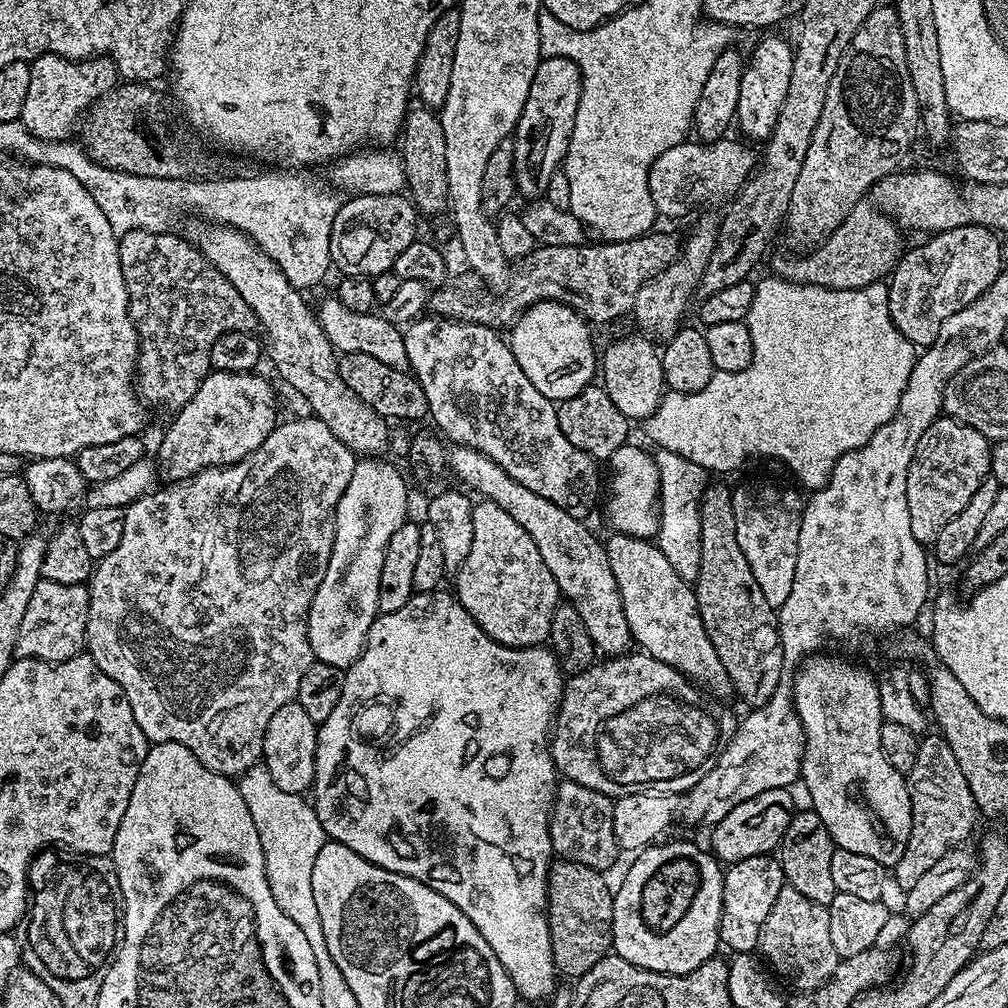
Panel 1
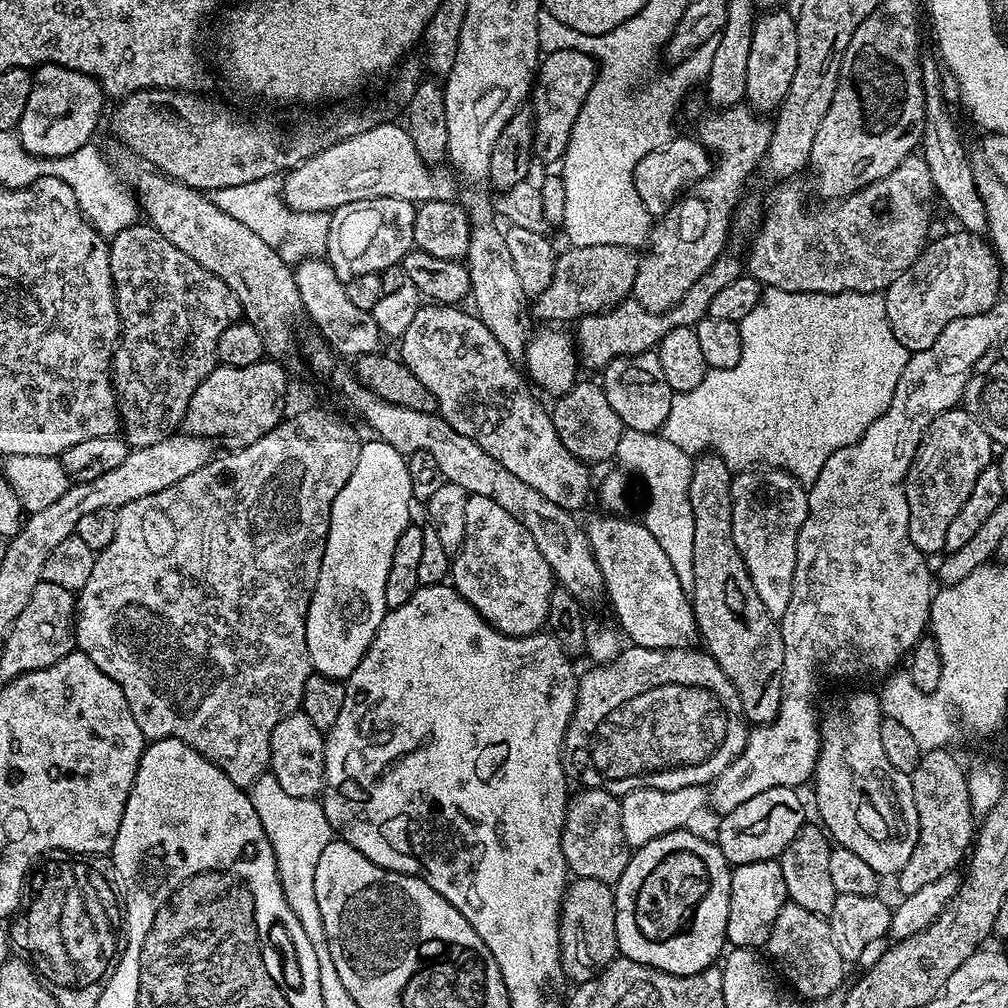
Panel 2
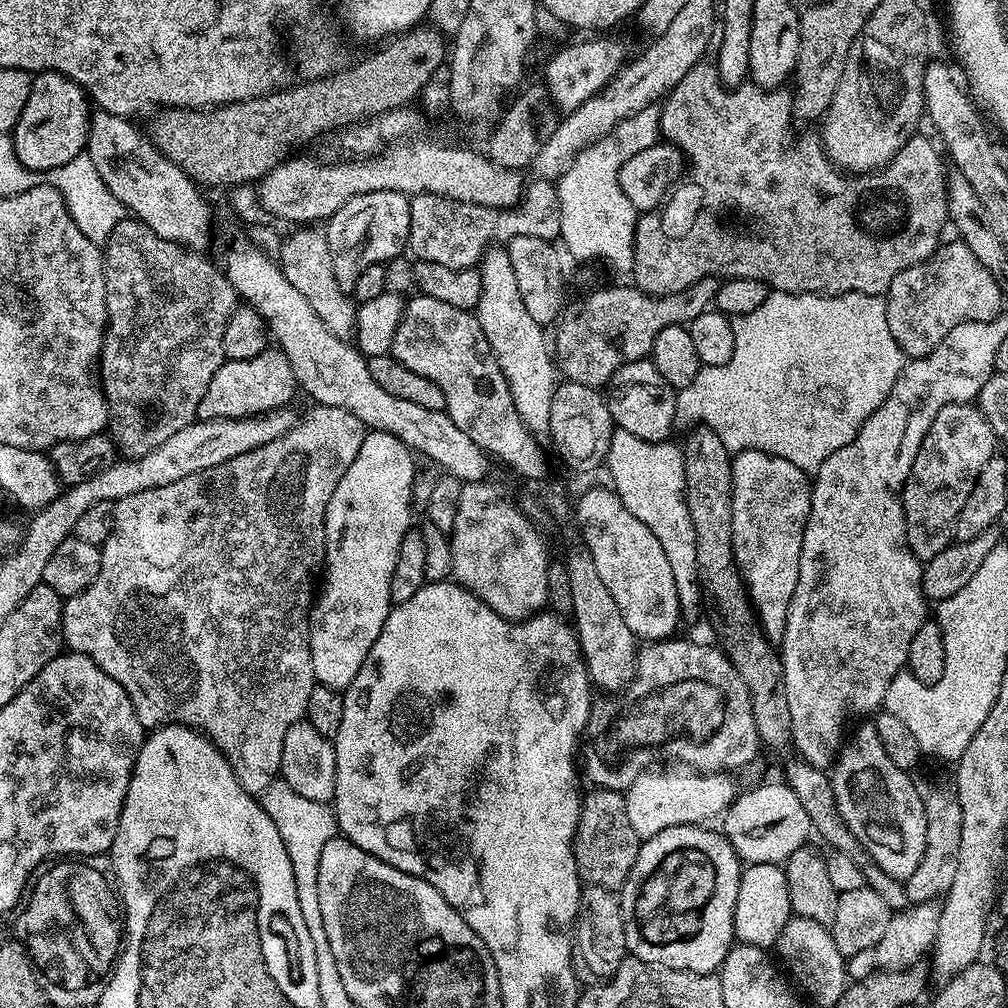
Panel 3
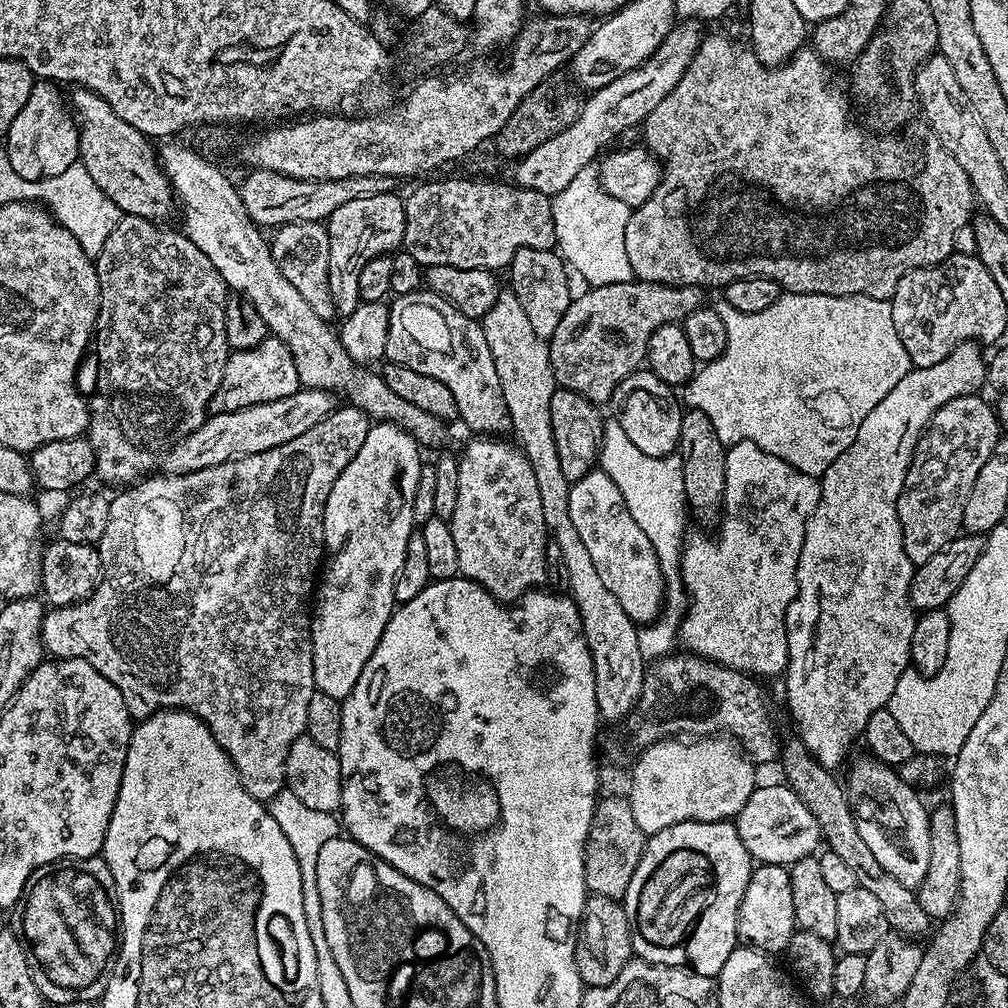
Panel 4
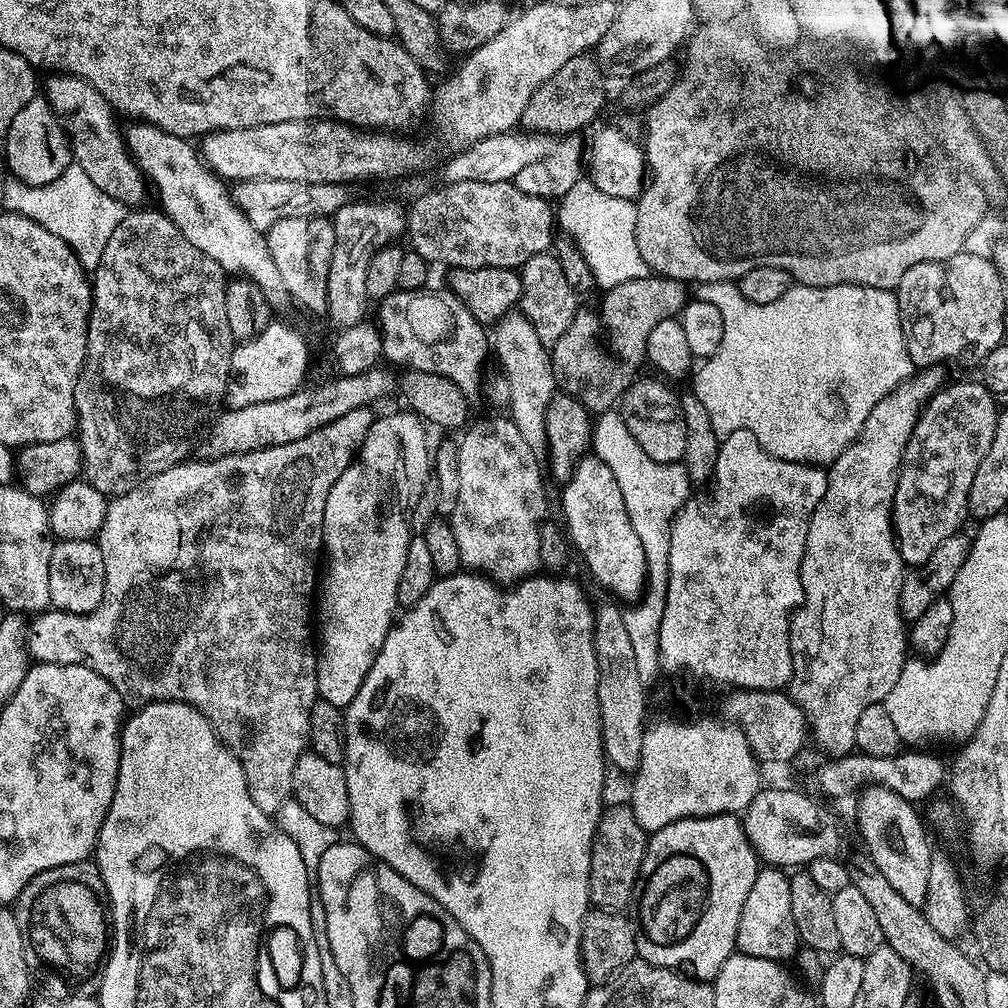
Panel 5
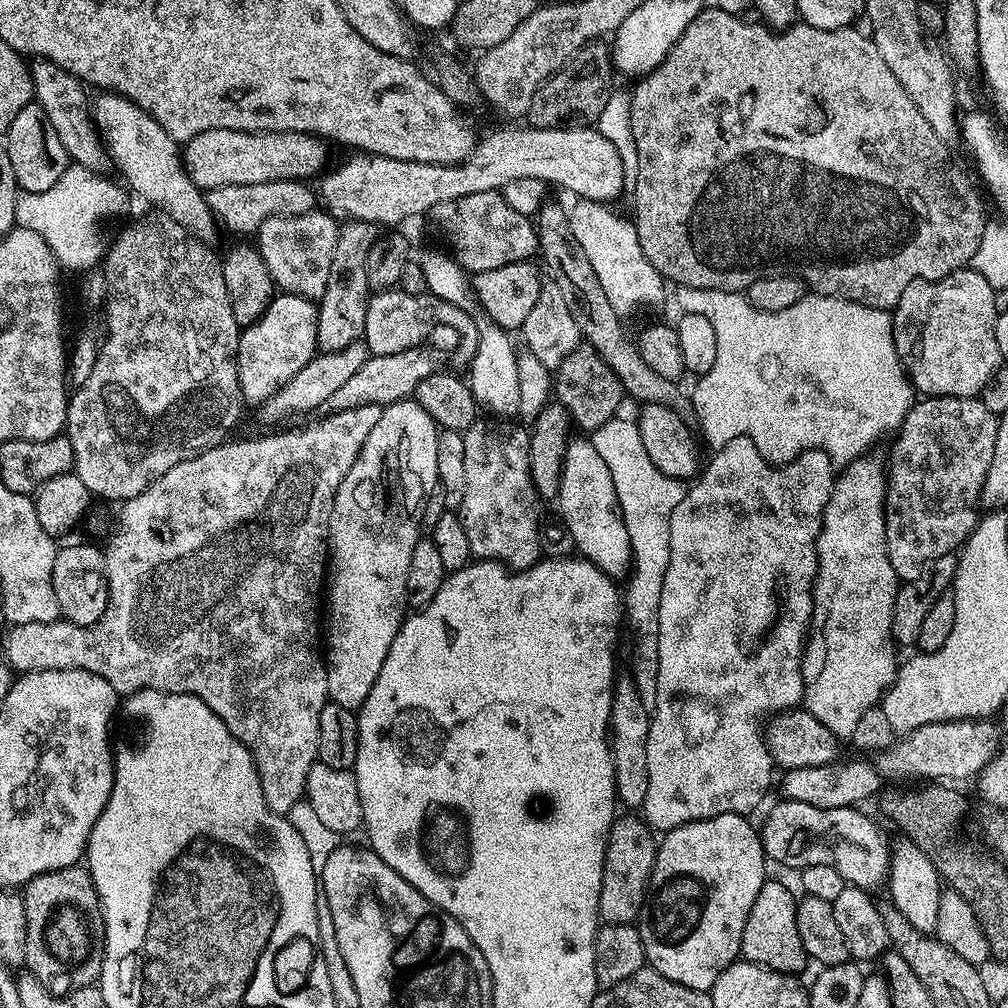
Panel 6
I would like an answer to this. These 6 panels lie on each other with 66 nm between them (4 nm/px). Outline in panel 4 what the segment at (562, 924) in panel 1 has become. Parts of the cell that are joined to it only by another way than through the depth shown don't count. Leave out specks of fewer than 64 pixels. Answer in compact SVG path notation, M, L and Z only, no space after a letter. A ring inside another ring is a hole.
M589 895L584 902L584 915L578 929L576 950L576 965L581 985L601 988L614 982L614 978L622 974L622 966L626 966L633 956L634 945L623 903L605 896Z

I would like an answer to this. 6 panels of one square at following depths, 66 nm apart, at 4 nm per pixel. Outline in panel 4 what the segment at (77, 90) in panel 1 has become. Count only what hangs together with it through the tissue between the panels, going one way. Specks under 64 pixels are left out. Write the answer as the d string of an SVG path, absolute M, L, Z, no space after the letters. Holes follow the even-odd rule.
M37 79L31 88L30 97L26 100L21 113L11 122L10 130L4 137L4 151L11 166L27 181L40 181L57 177L65 173L72 164L79 161L80 131L75 115L69 106L67 97L60 92L61 87L49 80Z

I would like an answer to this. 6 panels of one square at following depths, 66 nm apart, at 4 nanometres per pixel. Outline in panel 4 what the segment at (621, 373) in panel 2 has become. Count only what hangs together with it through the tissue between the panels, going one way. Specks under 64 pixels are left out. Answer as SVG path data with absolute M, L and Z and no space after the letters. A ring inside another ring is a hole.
M637 370L622 381L622 388L625 388L628 393L625 394L624 401L620 404L618 419L622 430L626 430L626 438L630 438L630 442L634 442L634 446L638 446L638 450L642 450L642 454L650 454L651 456L673 455L677 451L680 427L684 418L681 401L678 396L678 401L676 401L676 396L672 393L675 392L673 385L662 383L657 376L652 375L651 371Z

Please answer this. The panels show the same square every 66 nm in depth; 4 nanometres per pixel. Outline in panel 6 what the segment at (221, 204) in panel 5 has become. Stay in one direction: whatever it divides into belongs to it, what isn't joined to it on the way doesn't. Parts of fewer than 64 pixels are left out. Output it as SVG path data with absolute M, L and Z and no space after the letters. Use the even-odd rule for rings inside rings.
M104 92L97 96L100 97L97 100L95 97L90 104L92 122L96 125L96 131L104 147L108 149L109 161L128 179L127 187L133 193L136 191L142 199L149 200L156 207L153 209L181 224L190 236L196 237L201 242L212 242L216 232L218 233L218 221L210 210L205 193L184 173L181 145L174 138L170 138L170 134L166 134L166 130L162 130L162 126L158 126L154 118L150 118L146 110L142 110L126 97L118 96L114 92Z

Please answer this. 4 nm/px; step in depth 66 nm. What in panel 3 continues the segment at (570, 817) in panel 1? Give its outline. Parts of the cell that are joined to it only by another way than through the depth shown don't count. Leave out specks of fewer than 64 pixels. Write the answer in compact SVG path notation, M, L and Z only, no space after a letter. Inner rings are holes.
M597 787L589 796L587 793L581 799L572 849L576 859L576 873L585 885L602 886L616 892L624 887L626 878L630 878L630 870L634 870L642 839L635 833L634 827L630 826L624 795L623 791L615 788Z

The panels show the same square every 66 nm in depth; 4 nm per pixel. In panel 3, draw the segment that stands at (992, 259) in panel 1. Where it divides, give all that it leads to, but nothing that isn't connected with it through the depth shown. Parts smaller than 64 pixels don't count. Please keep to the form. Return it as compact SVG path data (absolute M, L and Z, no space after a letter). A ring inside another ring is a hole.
M962 242L955 243L941 243L929 260L902 270L890 282L886 293L886 322L890 322L890 334L894 334L894 342L898 342L905 357L930 354L954 326L968 320L986 322L1001 315L1002 293L994 274L974 258L974 250Z

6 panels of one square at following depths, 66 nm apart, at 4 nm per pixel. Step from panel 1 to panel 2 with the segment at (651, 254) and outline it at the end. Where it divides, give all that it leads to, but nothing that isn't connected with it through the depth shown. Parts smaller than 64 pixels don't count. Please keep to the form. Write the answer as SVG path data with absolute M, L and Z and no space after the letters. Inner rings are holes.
M582 246L581 248L569 247L567 251L561 251L557 255L556 265L552 268L552 277L549 278L547 286L535 301L536 312L544 319L544 322L572 319L575 321L581 316L589 316L592 312L605 312L606 309L632 296L638 265L638 256L633 249L622 246Z

